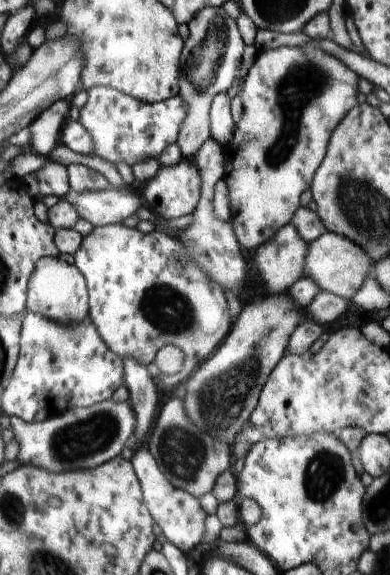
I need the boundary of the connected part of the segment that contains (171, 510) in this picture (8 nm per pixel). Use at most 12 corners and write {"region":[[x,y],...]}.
{"region":[[150,448],[132,464],[170,544],[190,554],[206,534],[200,500],[176,488]]}

